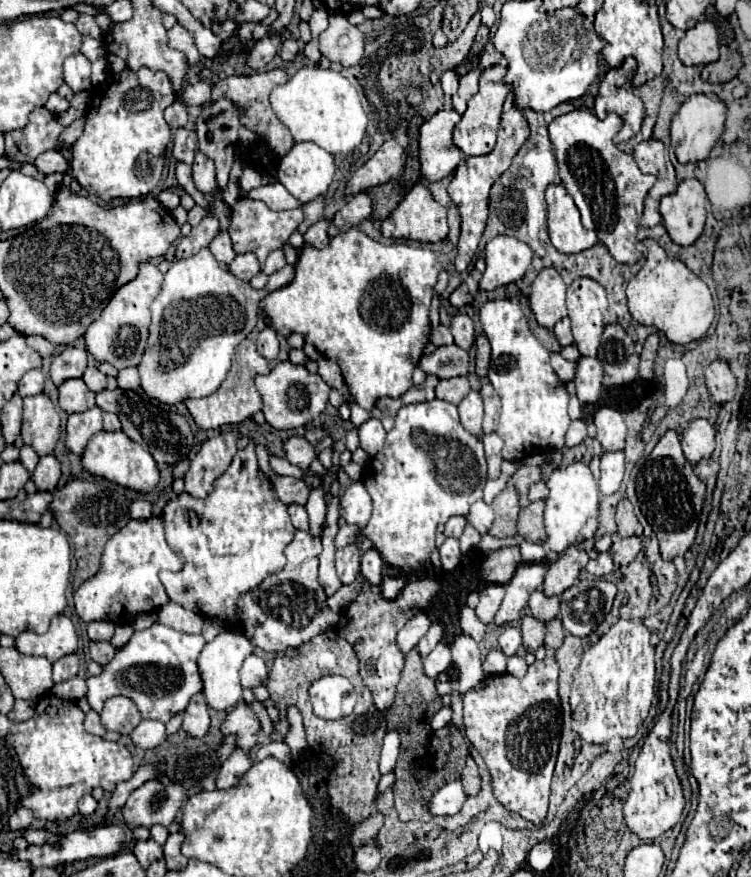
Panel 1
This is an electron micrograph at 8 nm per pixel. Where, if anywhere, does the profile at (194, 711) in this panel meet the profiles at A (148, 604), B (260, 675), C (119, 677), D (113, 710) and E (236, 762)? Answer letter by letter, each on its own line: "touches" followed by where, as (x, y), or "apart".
A: apart
B: apart
C: touches (189, 699)
D: apart
E: apart

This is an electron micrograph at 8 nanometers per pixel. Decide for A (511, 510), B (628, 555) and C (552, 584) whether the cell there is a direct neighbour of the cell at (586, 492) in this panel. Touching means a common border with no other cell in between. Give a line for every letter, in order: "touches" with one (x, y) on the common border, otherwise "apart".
A: apart
B: apart
C: touches (568, 547)

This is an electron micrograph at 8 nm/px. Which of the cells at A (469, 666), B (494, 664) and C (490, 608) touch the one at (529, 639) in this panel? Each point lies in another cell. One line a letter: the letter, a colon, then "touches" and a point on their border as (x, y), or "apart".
A: apart
B: apart
C: apart

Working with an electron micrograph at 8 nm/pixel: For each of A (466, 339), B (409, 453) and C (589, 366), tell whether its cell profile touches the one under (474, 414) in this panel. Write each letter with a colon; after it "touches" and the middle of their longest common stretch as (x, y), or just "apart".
A: apart
B: touches (463, 425)
C: apart

